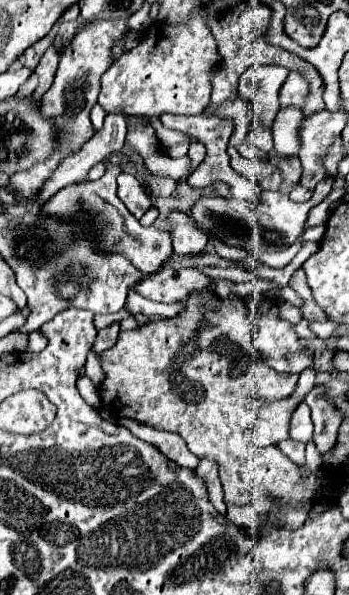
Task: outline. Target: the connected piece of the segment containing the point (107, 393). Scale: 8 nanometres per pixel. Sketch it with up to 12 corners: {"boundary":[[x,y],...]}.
{"boundary":[[212,288],[102,352],[104,406],[178,432],[220,466],[226,504],[302,482],[252,442],[260,400],[290,398],[252,316]]}

